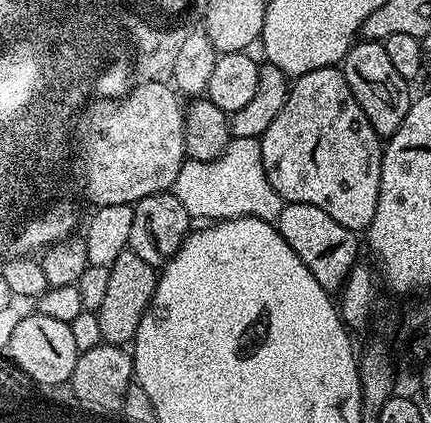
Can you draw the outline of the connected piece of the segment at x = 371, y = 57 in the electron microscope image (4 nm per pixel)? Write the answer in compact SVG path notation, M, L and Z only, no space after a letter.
M355 40L346 52L346 58L340 63L340 68L352 95L356 95L356 103L368 115L368 123L377 131L379 138L389 139L404 123L404 115L408 115L408 107L412 100L408 82L400 75L396 75L396 67L384 55L381 41Z

